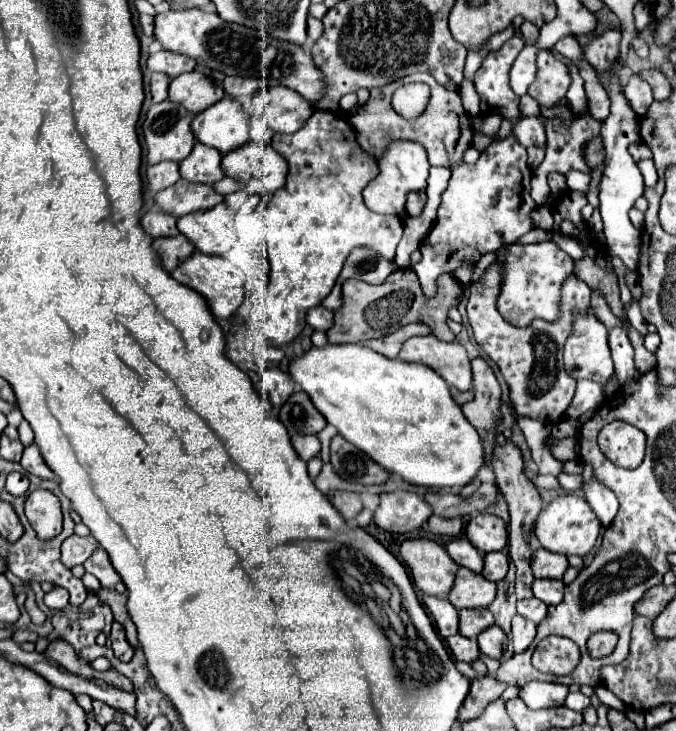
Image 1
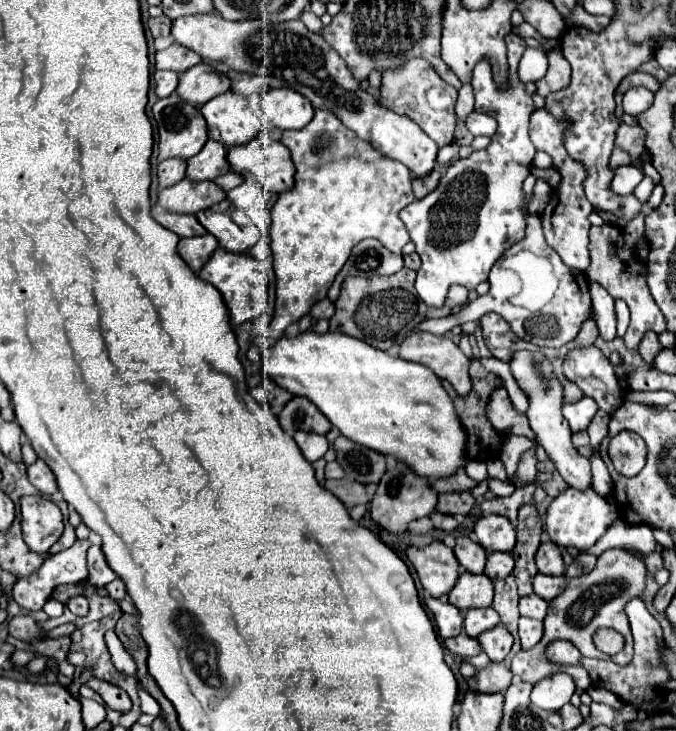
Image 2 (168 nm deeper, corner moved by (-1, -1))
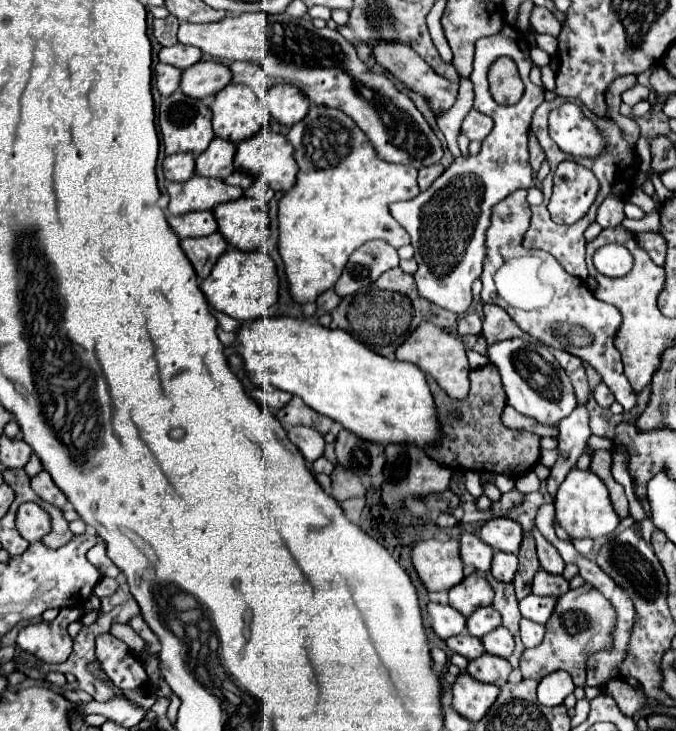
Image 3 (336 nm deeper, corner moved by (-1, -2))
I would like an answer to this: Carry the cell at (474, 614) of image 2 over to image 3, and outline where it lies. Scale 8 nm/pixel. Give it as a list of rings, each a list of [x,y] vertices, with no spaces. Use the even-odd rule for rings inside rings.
[[[493,606],[487,608],[477,608],[469,618],[467,618],[467,630],[469,634],[481,638],[487,632],[495,630],[501,624],[501,616],[493,610]]]

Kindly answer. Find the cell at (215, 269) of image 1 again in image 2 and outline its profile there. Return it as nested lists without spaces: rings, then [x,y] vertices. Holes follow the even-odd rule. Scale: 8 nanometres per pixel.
[[[215,249],[215,253],[207,259],[203,269],[199,271],[199,279],[209,281],[221,293],[225,307],[229,311],[231,325],[241,325],[267,311],[267,289],[269,289],[267,275],[259,269],[259,263],[249,255]]]

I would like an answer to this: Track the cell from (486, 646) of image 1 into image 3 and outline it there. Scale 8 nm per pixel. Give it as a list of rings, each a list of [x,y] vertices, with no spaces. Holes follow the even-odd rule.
[[[499,626],[495,632],[485,634],[481,640],[483,640],[483,646],[489,654],[495,654],[501,658],[509,658],[513,652],[513,646],[515,646],[513,636],[505,626]]]

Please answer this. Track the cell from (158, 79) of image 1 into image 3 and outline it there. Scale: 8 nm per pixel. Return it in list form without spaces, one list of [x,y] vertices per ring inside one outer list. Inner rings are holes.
[[[157,64],[155,66],[155,86],[161,92],[161,96],[169,96],[179,88],[181,72],[175,66],[169,64]]]

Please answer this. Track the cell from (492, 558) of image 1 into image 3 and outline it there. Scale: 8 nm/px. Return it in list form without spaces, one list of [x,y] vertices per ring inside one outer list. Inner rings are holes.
[[[495,552],[493,564],[491,564],[491,574],[501,582],[513,582],[515,572],[517,572],[517,554]]]

